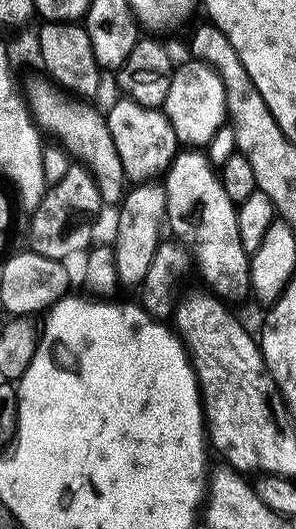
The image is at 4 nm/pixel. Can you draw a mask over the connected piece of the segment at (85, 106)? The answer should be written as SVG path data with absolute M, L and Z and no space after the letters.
M47 78L32 79L26 91L26 107L37 128L41 132L53 135L70 154L77 164L83 165L90 172L94 186L100 190L101 200L105 204L119 204L126 194L126 176L122 169L122 157L114 145L114 137L108 128L108 120L91 107L91 102L81 101L65 93L56 83Z

